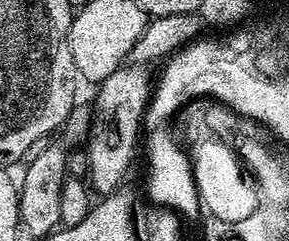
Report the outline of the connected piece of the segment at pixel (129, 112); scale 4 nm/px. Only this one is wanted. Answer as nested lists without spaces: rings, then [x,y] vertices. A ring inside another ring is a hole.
[[[124,64],[98,83],[95,106],[91,110],[91,128],[87,131],[85,151],[88,156],[89,186],[96,195],[111,194],[124,185],[123,177],[135,158],[135,145],[141,142],[143,113],[151,99],[153,74],[148,67]]]

